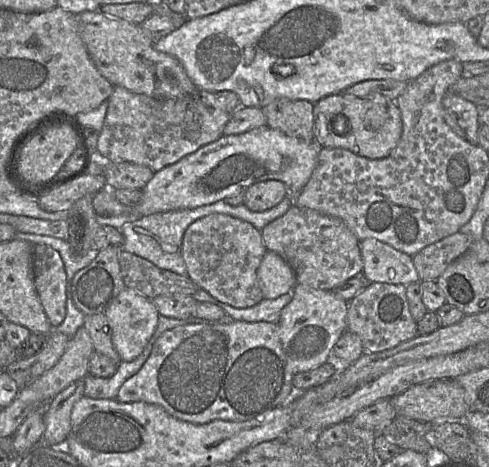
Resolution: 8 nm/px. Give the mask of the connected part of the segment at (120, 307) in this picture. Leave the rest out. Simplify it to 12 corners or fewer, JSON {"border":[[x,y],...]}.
{"border":[[125,287],[105,315],[121,361],[143,352],[160,314]]}

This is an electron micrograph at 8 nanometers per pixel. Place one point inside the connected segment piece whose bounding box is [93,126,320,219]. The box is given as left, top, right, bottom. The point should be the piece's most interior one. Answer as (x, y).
(220, 169)

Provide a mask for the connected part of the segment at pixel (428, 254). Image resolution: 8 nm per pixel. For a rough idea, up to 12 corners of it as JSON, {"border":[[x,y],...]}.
{"border":[[459,231],[416,253],[420,281],[436,282],[468,250]]}

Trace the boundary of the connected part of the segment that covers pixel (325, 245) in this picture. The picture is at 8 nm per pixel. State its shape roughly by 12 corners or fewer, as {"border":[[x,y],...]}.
{"border":[[293,204],[267,224],[267,251],[298,284],[331,291],[362,275],[339,218]]}

